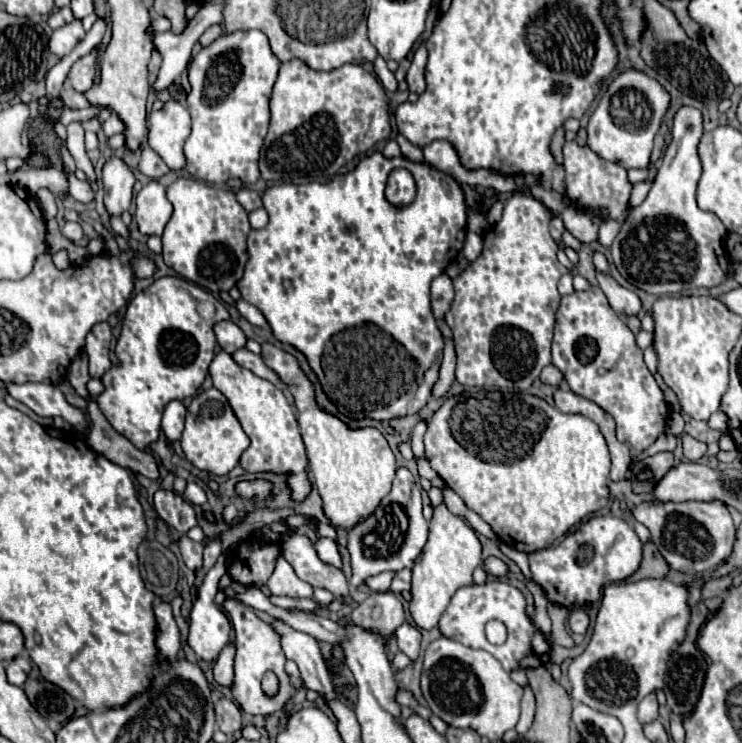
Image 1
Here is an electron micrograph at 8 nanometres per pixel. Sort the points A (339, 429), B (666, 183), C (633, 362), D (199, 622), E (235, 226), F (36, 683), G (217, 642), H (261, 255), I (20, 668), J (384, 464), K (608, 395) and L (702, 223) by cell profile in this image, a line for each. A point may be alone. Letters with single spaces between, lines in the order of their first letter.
A J
B L
C K
D G
E
F
H
I

